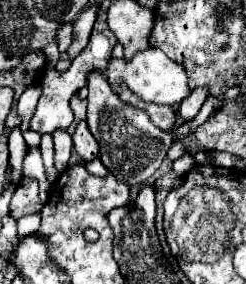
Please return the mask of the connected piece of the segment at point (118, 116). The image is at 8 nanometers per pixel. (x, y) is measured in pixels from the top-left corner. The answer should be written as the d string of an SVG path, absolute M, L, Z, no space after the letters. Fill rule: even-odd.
M89 72L87 88L87 126L99 142L101 162L117 180L123 180L133 190L141 188L143 184L149 184L149 178L161 166L161 160L167 156L167 150L171 148L175 136L171 132L157 130L157 126L151 124L149 116L143 110L125 104L107 82L105 72Z

